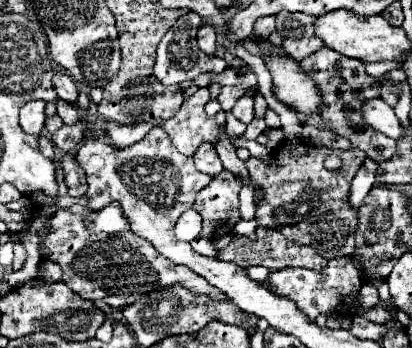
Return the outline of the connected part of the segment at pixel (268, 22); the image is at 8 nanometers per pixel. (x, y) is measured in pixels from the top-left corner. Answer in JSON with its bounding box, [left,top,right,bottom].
[254,16,276,38]

